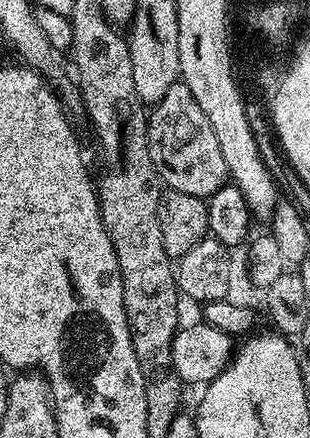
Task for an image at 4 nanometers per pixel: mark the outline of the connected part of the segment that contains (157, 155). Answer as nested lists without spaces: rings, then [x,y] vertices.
[[[179,80],[172,85],[163,100],[152,107],[147,124],[148,154],[168,189],[207,200],[228,183],[229,170],[220,151],[219,140],[184,82]]]

